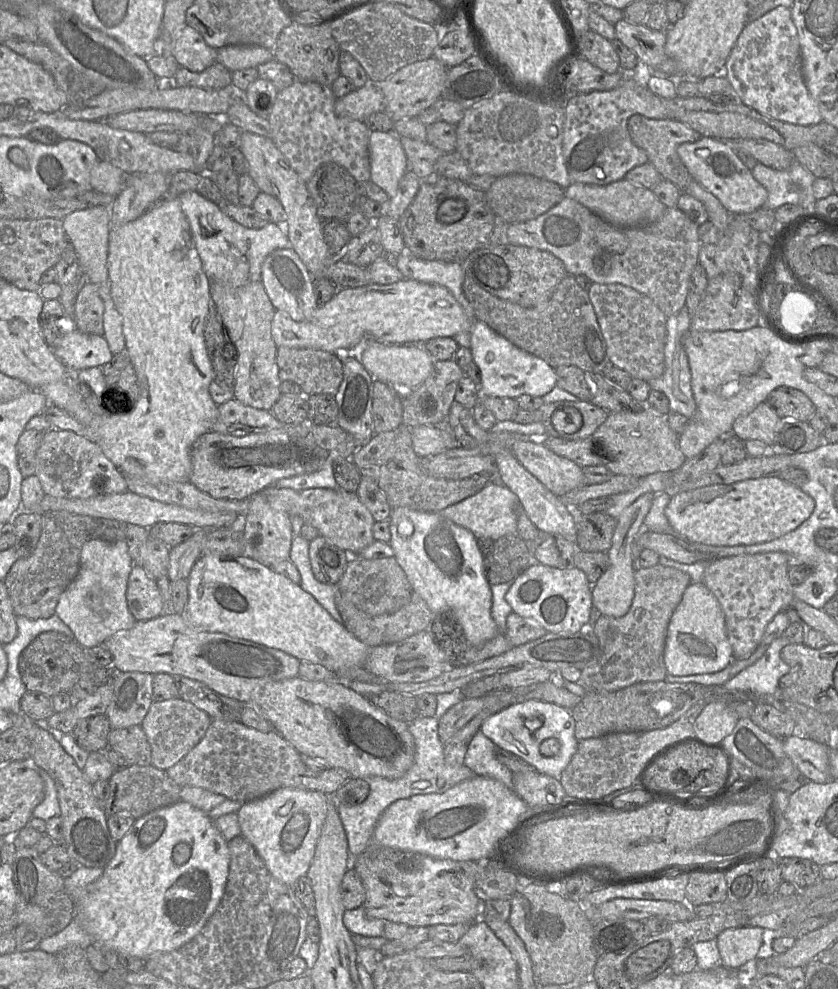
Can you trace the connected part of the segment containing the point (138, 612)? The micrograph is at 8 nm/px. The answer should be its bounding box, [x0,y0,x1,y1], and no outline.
[126,563,163,621]

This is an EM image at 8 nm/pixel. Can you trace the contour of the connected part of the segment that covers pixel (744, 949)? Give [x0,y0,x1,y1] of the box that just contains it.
[716,926,763,970]

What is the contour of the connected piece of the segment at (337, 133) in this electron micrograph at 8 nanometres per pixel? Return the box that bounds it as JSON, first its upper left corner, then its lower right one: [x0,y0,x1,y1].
[268,80,372,183]

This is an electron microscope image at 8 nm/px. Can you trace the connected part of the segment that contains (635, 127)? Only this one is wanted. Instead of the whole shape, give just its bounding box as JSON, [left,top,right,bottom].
[628,114,700,193]

